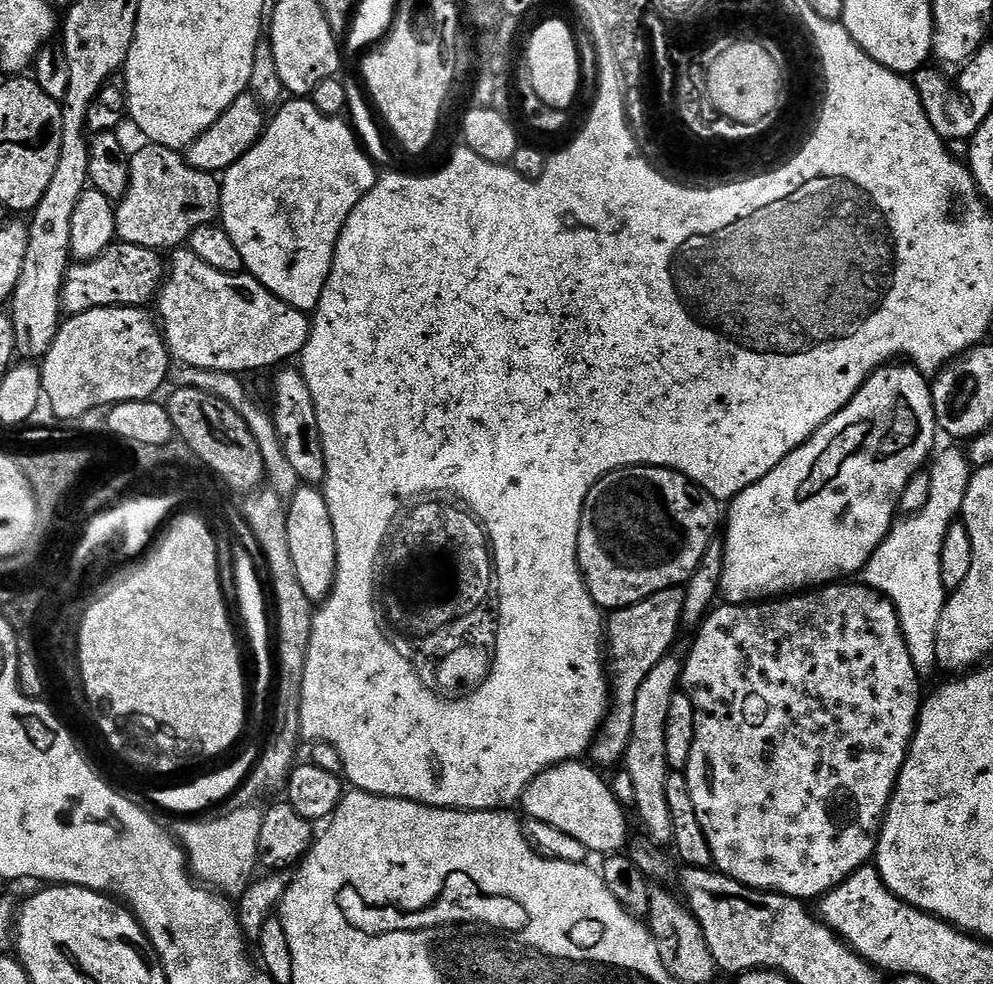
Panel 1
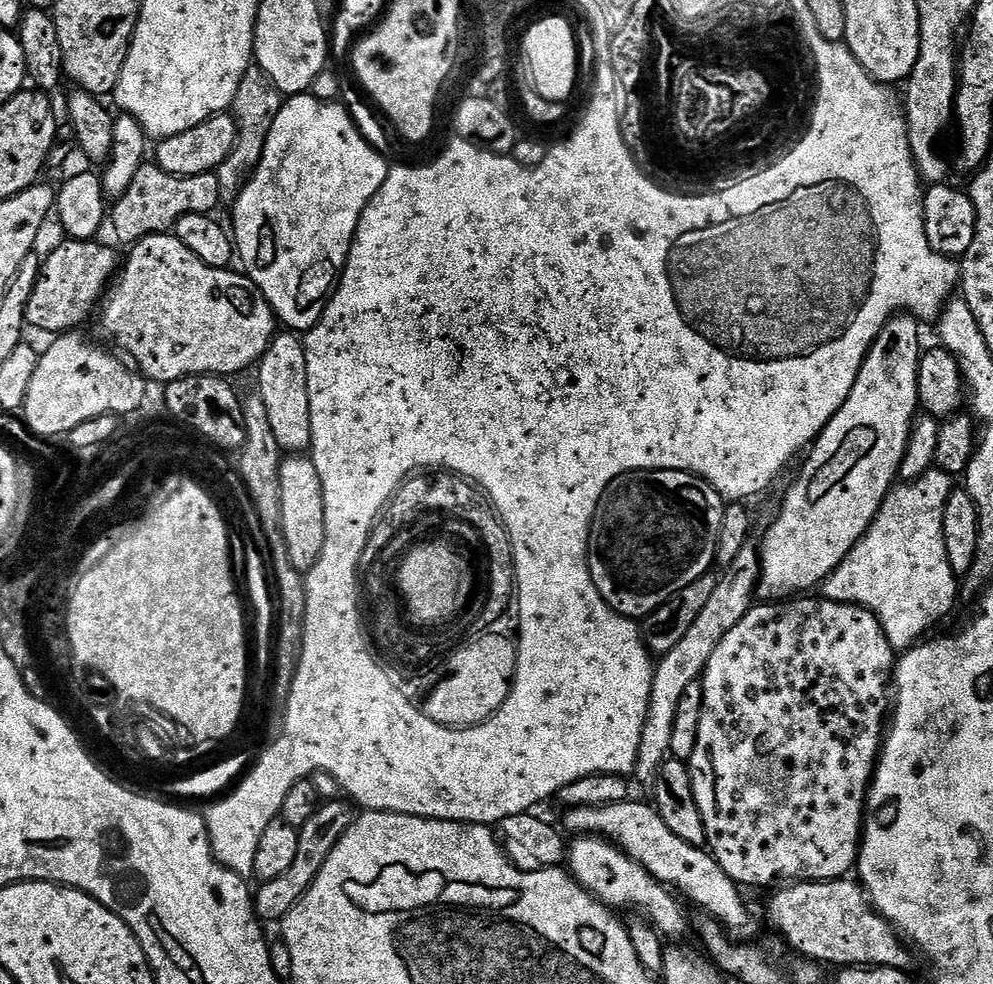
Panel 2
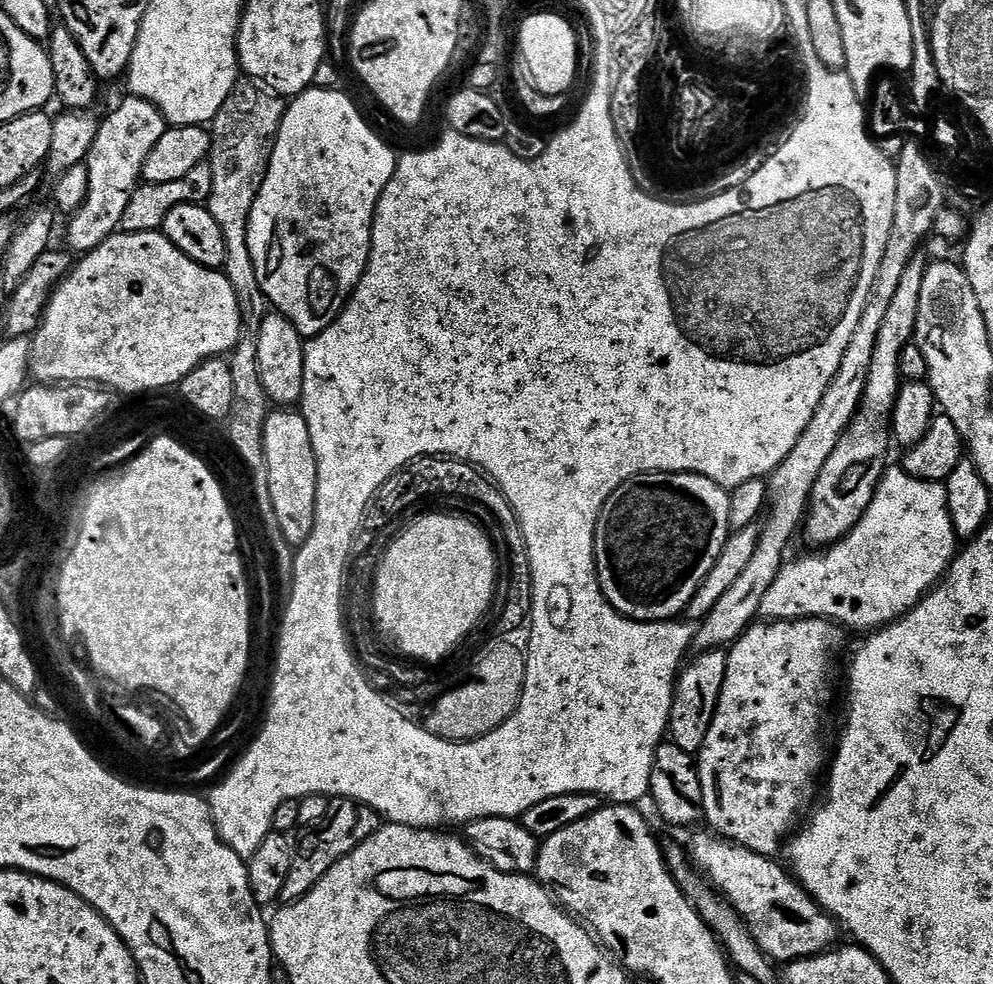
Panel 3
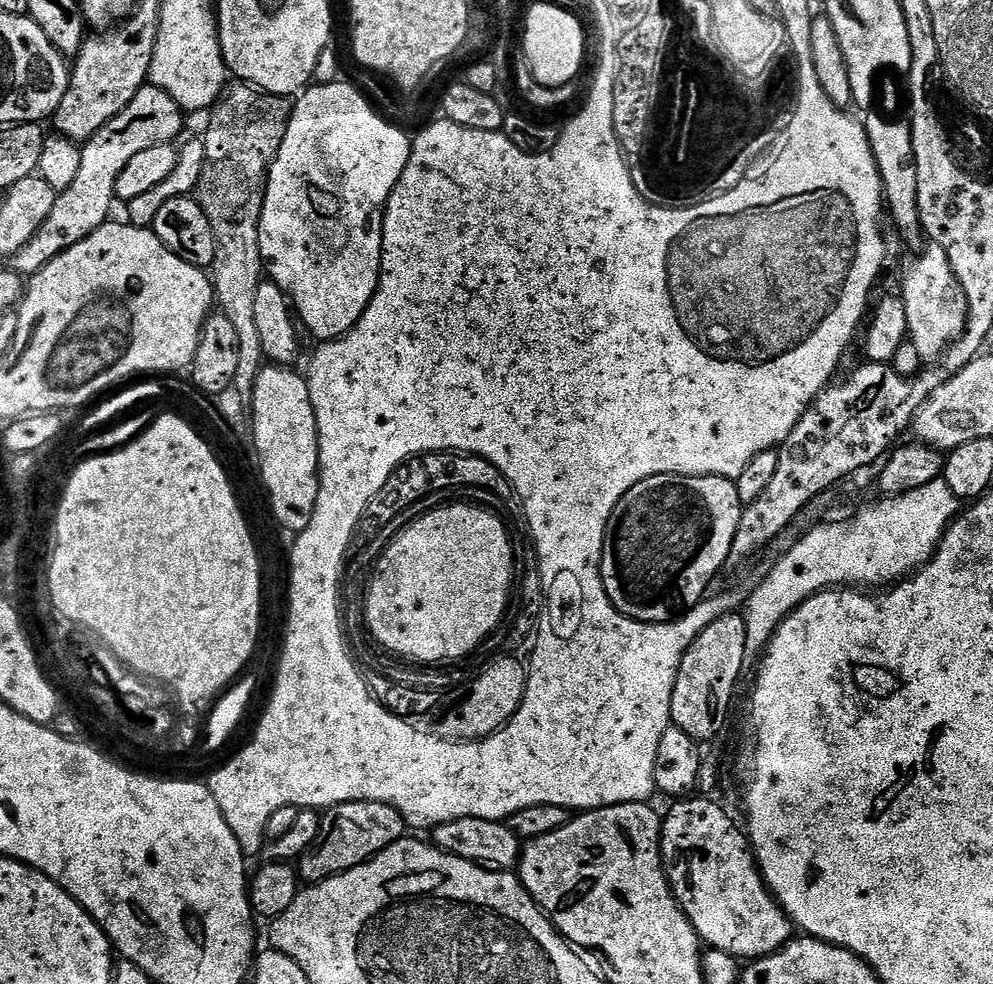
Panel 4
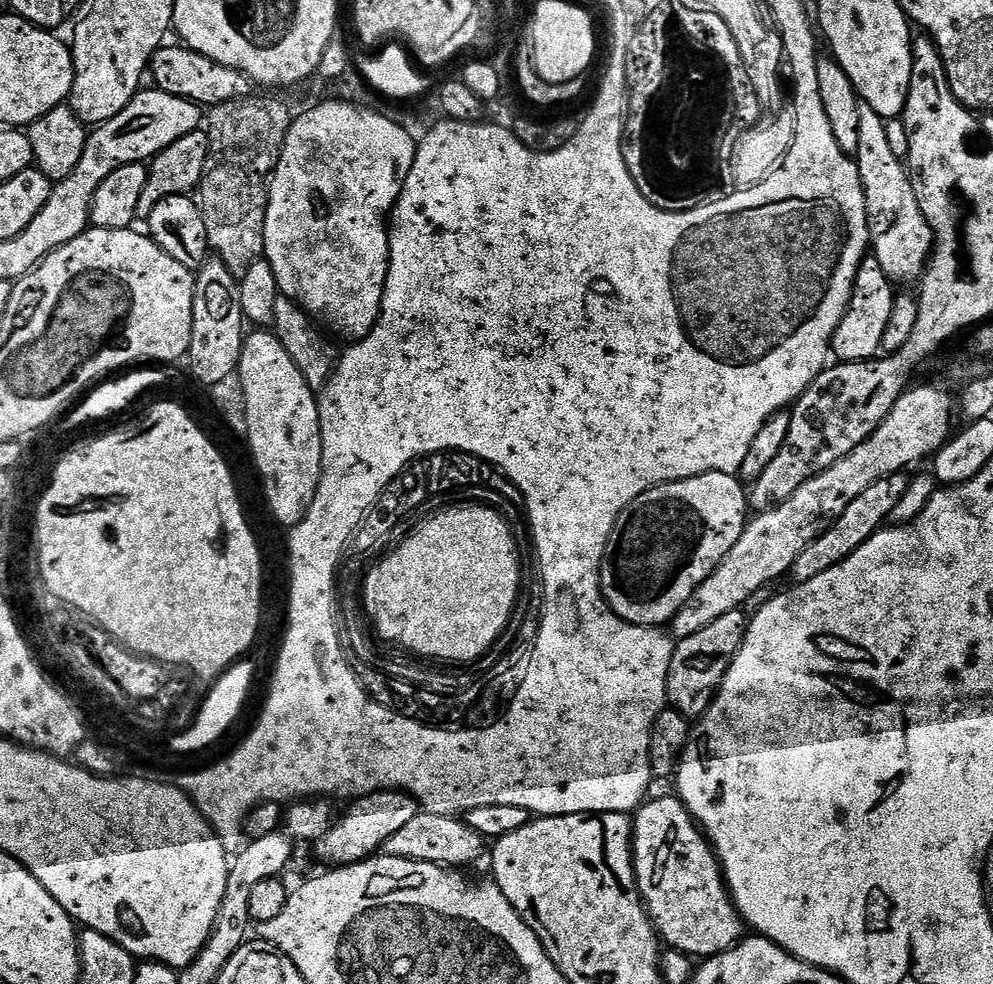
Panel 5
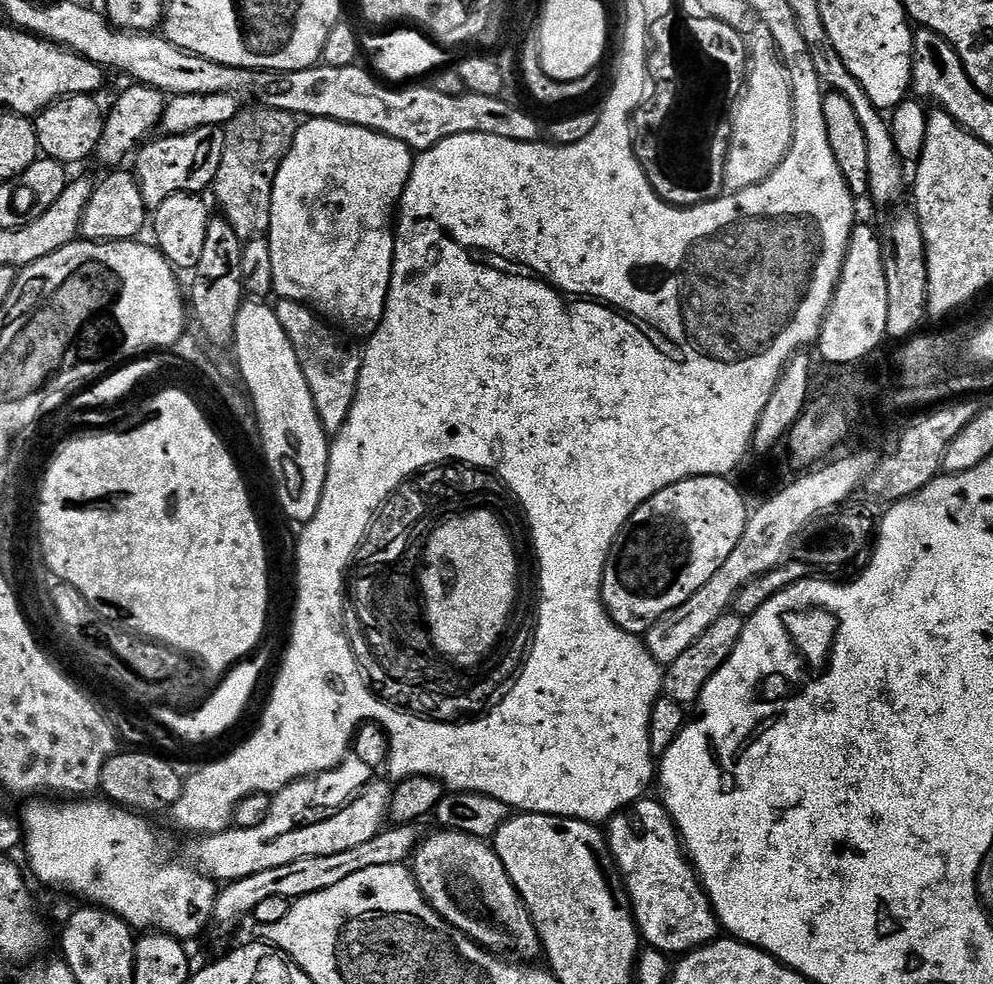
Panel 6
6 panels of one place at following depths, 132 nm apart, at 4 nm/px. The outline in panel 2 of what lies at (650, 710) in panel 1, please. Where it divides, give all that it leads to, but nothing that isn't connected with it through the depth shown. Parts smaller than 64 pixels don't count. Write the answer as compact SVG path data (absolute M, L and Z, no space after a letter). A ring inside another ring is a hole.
M755 543L745 544L742 550L738 550L738 558L730 562L728 568L723 569L722 575L717 579L714 586L714 594L710 594L710 599L700 613L698 619L686 630L686 638L674 646L664 656L655 661L652 670L652 685L650 686L650 706L646 710L646 722L642 726L642 742L638 742L638 758L636 759L635 779L638 778L644 786L650 786L656 777L656 771L663 766L665 760L670 756L670 734L674 730L674 714L678 710L678 701L682 699L682 694L686 691L686 686L697 683L704 675L706 662L710 662L710 654L718 650L718 642L742 622L742 618L752 607L754 607L754 597L756 596L756 585L760 583L760 554Z

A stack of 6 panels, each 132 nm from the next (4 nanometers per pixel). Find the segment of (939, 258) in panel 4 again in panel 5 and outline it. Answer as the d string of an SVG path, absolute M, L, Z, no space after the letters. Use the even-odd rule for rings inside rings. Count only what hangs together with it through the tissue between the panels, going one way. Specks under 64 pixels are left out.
M866 103L860 105L858 118L858 150L854 154L866 198L868 215L868 239L871 255L882 266L886 278L893 285L908 284L923 277L934 247L932 227L918 206L912 177L905 161L890 150L890 138L886 138L888 125Z

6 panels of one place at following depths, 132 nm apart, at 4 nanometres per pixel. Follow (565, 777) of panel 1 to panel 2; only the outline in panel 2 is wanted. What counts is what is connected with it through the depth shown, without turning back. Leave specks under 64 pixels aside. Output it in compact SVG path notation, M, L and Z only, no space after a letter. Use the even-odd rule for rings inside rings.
M632 803L569 807L564 812L566 814L563 827L576 836L602 836L605 840L611 840L629 858L643 866L655 880L675 890L685 901L688 899L690 903L697 904L702 910L701 913L716 920L729 933L746 931L752 924L752 916L748 913L743 898L740 897L741 885L728 877L726 870L718 866L711 852L690 846L690 842L682 842L682 838L678 838L678 834L674 834L670 826L662 822L662 818L651 803Z

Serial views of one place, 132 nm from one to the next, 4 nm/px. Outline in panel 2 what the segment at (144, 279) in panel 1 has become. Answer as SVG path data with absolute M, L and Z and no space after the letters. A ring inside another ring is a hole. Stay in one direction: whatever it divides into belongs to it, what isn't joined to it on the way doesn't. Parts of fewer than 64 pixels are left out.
M64 238L61 241L48 257L43 257L34 294L30 294L30 302L26 306L28 324L51 334L79 329L80 323L92 311L97 311L122 264L115 250L108 244L100 244L99 239Z

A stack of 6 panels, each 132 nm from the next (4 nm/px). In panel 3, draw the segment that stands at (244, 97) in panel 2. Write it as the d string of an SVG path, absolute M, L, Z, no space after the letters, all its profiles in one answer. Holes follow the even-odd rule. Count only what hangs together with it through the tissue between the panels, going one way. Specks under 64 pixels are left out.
M244 78L236 83L230 98L226 98L222 110L218 110L210 125L212 189L206 207L210 214L214 214L214 222L222 226L222 238L226 238L226 262L222 271L230 286L234 286L234 294L238 294L245 329L252 334L258 331L264 320L266 301L262 286L258 282L258 270L254 270L254 258L250 258L250 210L268 173L285 107L285 97Z

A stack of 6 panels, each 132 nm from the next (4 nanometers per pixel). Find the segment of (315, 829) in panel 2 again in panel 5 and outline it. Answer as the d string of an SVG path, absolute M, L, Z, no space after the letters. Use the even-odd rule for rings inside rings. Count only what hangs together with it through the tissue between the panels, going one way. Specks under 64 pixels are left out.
M403 790L391 792L370 792L359 797L348 808L344 817L337 819L329 826L319 840L315 841L316 856L324 866L332 868L348 868L352 864L360 864L370 860L383 849L384 843L403 830L417 814L422 811L414 797Z

